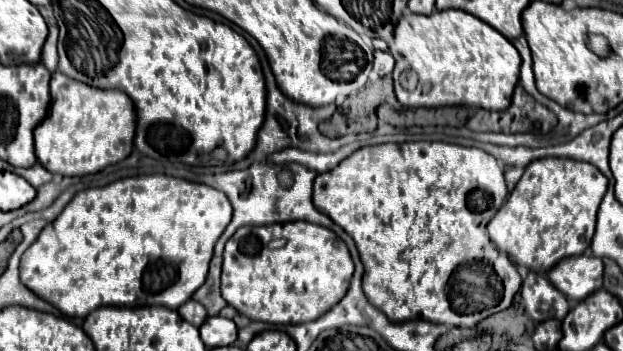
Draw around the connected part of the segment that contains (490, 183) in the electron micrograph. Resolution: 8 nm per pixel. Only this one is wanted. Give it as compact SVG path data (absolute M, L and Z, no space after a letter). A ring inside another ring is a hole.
M446 142L366 146L342 160L336 168L318 174L314 180L314 206L328 214L356 242L364 264L362 288L374 308L384 312L392 322L422 318L434 324L468 328L506 310L522 284L516 266L492 244L486 232L486 224L504 204L506 194L504 174L494 156L478 148ZM470 262L486 262L486 266L494 270L494 278L502 282L502 302L498 302L494 310L482 310L482 314L454 314L454 310L450 310L450 300L446 298L446 282L458 266L470 266Z

